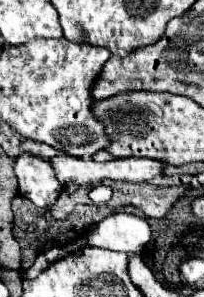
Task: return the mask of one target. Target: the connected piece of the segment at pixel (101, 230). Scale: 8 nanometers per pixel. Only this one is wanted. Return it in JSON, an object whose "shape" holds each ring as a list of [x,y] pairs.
{"shape":[[[117,212],[103,218],[95,234],[87,236],[89,246],[101,246],[119,252],[141,252],[151,240],[151,228],[145,218]]]}

